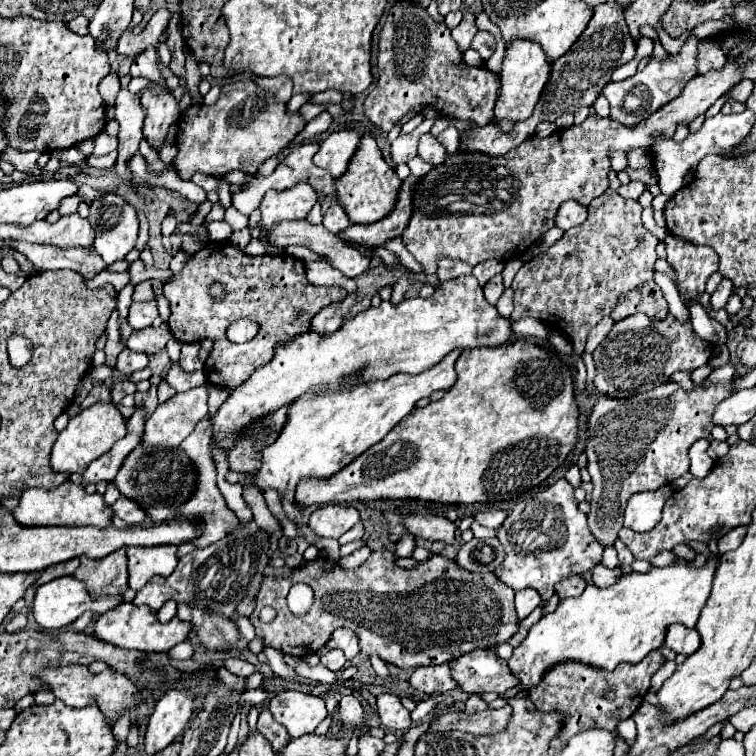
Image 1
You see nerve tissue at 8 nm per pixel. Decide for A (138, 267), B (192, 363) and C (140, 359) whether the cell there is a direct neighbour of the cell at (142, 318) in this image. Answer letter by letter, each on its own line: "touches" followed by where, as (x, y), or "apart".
A: apart
B: apart
C: apart

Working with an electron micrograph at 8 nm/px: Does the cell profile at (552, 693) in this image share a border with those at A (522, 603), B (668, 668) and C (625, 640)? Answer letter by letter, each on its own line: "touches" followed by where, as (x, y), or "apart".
A: apart
B: touches (654, 674)
C: touches (589, 666)

